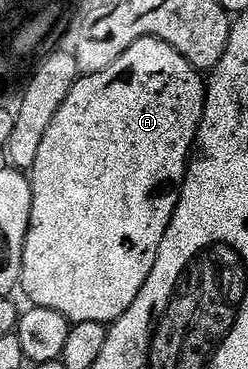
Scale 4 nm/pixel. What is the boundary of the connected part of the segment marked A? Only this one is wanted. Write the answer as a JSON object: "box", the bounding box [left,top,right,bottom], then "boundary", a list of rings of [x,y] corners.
{"box":[18,37,206,325],"boundary":[[[143,37],[138,39],[138,43],[134,43],[129,49],[122,54],[116,62],[110,67],[106,67],[97,73],[90,73],[81,76],[74,83],[74,87],[66,95],[66,99],[62,103],[62,107],[58,107],[58,115],[54,115],[54,119],[50,123],[50,127],[46,130],[46,136],[42,138],[42,147],[38,147],[38,159],[34,159],[30,170],[30,180],[32,183],[32,210],[30,211],[30,223],[28,224],[28,234],[24,240],[24,250],[22,251],[22,271],[18,282],[19,288],[24,288],[24,293],[29,297],[31,304],[35,307],[46,307],[50,311],[58,311],[58,315],[62,315],[70,323],[98,323],[99,325],[108,325],[114,322],[125,313],[130,307],[130,303],[134,303],[134,299],[138,299],[138,291],[142,291],[142,287],[146,283],[146,279],[150,279],[150,271],[154,271],[154,259],[158,259],[158,247],[162,247],[162,235],[166,235],[166,227],[170,227],[174,211],[178,207],[178,199],[180,198],[180,189],[184,186],[184,176],[190,164],[190,158],[194,152],[196,144],[196,132],[200,129],[200,120],[204,114],[204,94],[206,92],[206,81],[202,76],[201,70],[195,69],[187,59],[178,51],[174,51],[174,47],[170,47],[170,43],[159,41],[156,37]]]}

